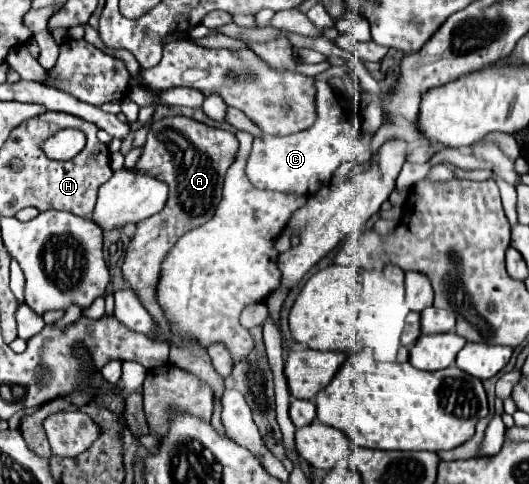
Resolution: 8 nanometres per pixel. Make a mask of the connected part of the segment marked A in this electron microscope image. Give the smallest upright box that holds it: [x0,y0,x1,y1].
[121,116,239,338]

